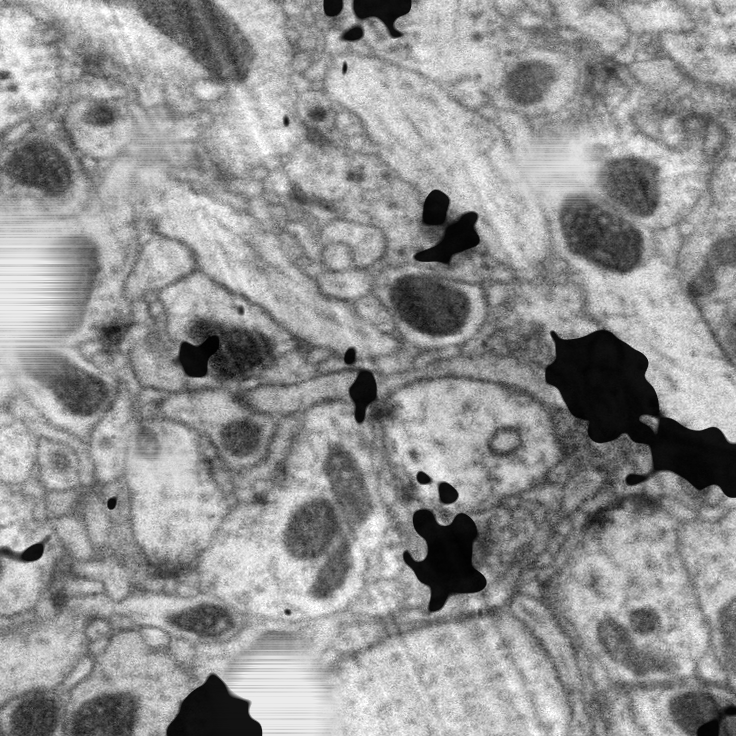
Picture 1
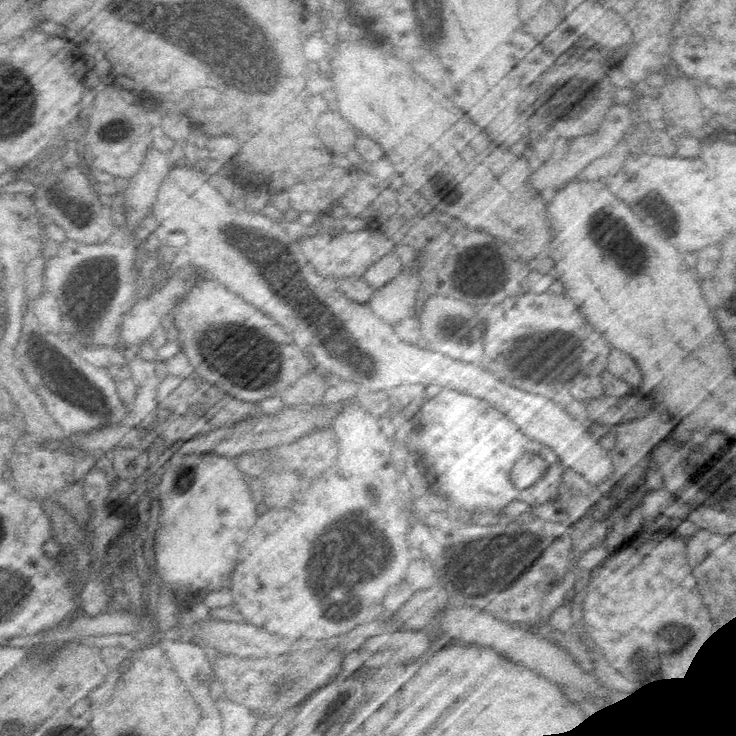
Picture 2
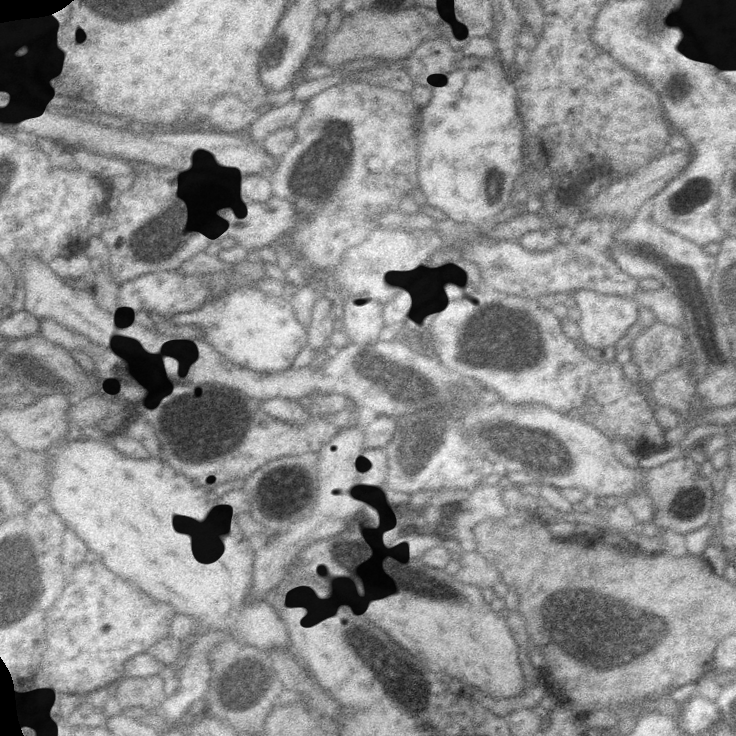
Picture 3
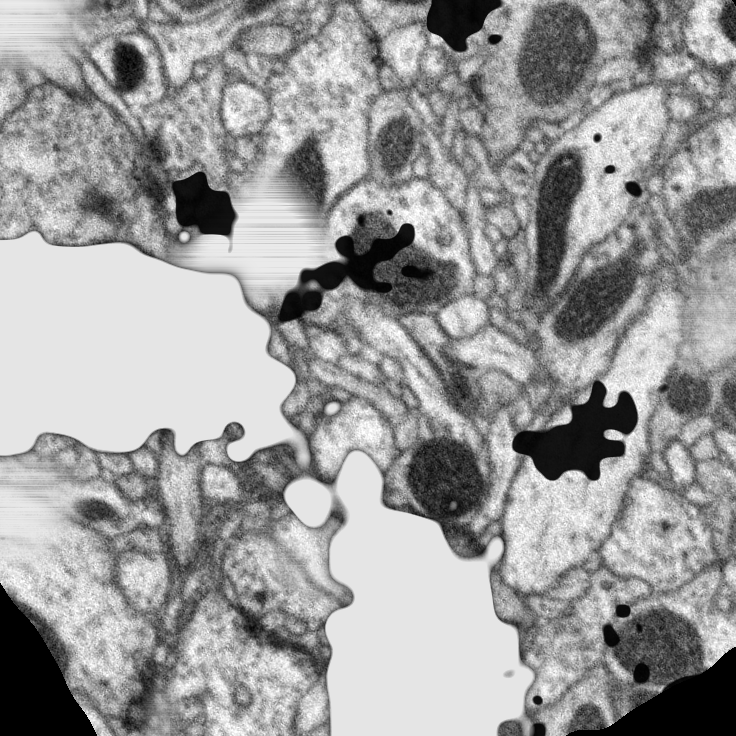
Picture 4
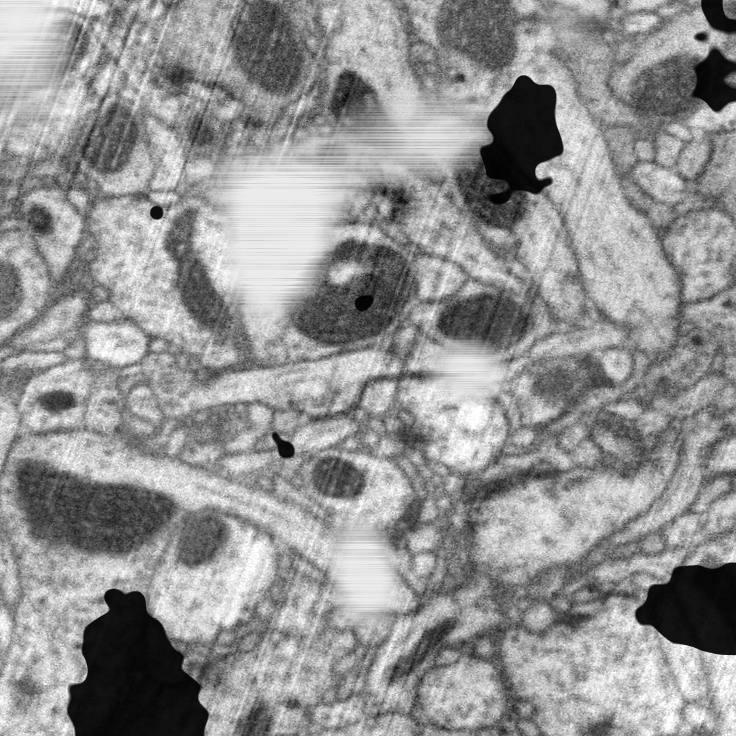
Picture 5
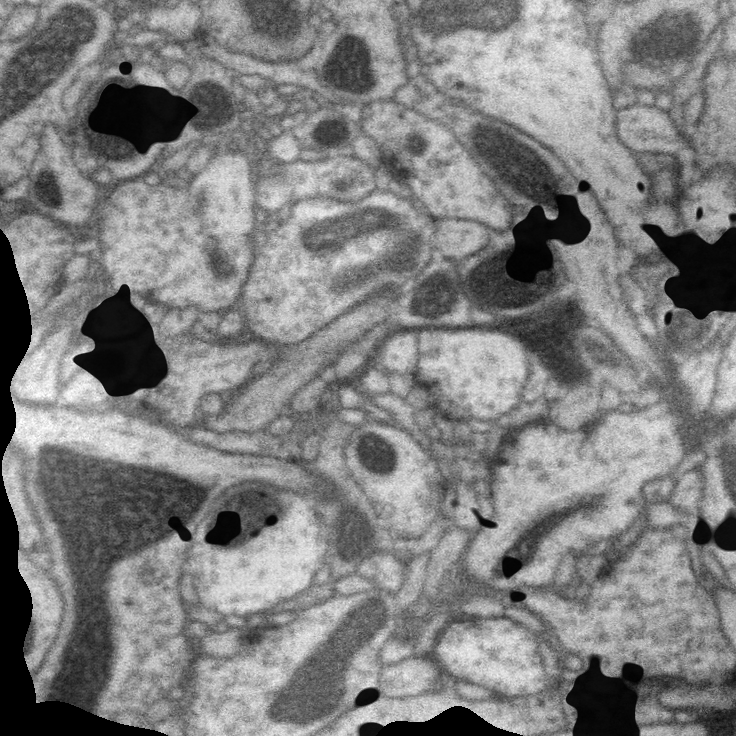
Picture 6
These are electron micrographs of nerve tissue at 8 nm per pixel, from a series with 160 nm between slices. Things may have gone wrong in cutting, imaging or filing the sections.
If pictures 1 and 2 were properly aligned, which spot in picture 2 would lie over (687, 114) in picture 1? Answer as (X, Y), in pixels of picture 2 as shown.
(716, 132)

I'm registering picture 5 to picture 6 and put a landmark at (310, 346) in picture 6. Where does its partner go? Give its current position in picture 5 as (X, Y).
(284, 378)

